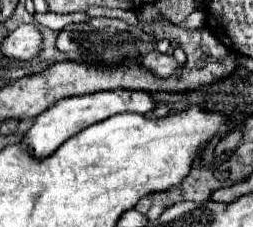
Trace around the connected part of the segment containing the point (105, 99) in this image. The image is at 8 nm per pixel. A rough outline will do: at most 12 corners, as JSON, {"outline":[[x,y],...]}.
{"outline":[[147,91],[67,97],[25,135],[37,159],[117,113],[151,113]]}

